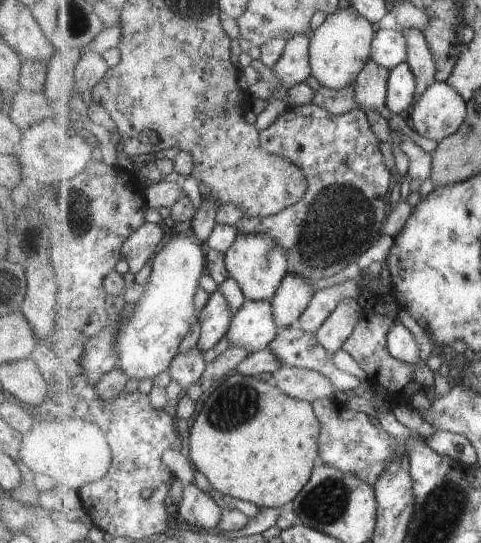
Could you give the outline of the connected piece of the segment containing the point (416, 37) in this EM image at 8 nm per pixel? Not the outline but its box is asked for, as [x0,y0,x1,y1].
[402,29,437,103]

